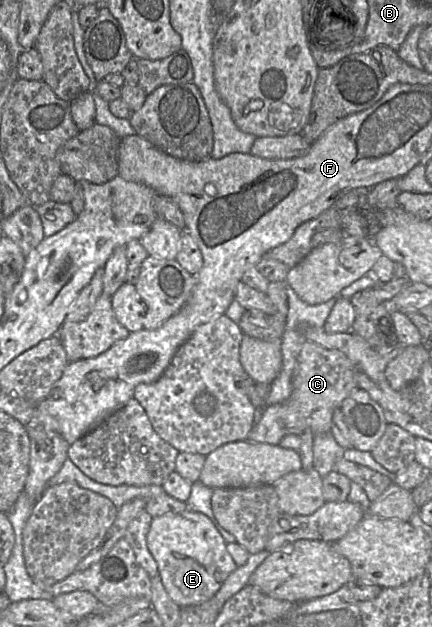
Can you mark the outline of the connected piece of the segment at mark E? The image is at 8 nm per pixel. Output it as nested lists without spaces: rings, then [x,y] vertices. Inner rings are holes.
[[[188,508],[181,513],[166,513],[153,518],[146,540],[167,594],[181,608],[211,599],[237,568],[213,521]]]

